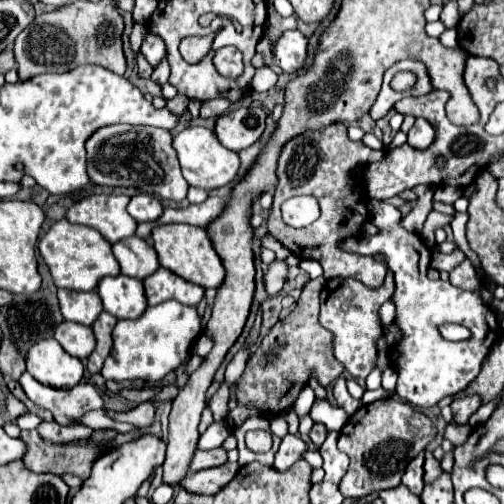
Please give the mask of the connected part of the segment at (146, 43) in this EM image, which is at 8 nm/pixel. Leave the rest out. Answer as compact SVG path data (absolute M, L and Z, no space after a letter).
M146 27L146 33L144 33L144 41L142 41L142 47L140 47L142 55L150 61L150 65L158 65L158 61L166 55L166 45L162 41L156 39L154 33L150 33L150 29Z

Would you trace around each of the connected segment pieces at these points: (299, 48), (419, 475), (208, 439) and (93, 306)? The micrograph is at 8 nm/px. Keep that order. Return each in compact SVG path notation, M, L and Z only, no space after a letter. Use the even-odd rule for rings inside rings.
M298 29L286 31L274 45L274 57L284 73L298 73L308 57L308 39Z
M416 455L410 465L406 467L406 473L402 477L402 483L414 493L420 495L424 489L424 455Z
M212 423L208 427L208 431L204 435L200 435L200 441L198 441L198 447L200 449L214 449L218 445L222 445L226 441L226 437L230 435L230 427L226 423Z
M58 289L60 299L60 311L66 321L78 321L82 325L92 325L98 315L104 311L102 299L96 291L68 291Z

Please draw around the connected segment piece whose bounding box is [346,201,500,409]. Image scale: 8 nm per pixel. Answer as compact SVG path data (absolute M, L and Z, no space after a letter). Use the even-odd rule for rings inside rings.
M374 201L374 219L380 235L362 237L358 243L346 243L348 251L358 251L366 255L382 253L388 267L394 271L396 291L392 299L396 301L396 321L402 329L402 339L392 351L392 367L398 373L396 395L414 407L432 407L444 397L454 395L468 387L480 373L484 361L488 359L492 347L497 342L498 319L496 313L484 303L480 291L464 291L452 287L450 283L436 283L426 277L426 259L430 259L430 249L424 245L420 235L410 235L398 227L400 211L384 201ZM446 323L458 323L470 329L472 337L468 341L448 341L440 337L440 327Z

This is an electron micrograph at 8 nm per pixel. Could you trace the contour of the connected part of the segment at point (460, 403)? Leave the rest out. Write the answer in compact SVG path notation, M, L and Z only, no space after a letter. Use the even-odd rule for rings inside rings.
M470 395L466 399L454 399L450 407L456 425L466 425L468 419L472 417L472 413L476 413L476 409L480 405L482 405L482 401L478 399L478 395Z

